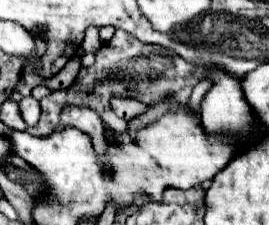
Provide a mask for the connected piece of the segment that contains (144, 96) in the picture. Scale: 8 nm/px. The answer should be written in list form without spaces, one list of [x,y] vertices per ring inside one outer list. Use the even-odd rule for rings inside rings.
[[[116,30],[114,38],[100,48],[94,66],[90,66],[90,68],[82,66],[76,80],[66,90],[54,90],[40,100],[40,106],[42,106],[40,122],[36,126],[28,128],[28,132],[34,136],[50,136],[56,130],[56,126],[60,124],[60,114],[64,108],[84,106],[84,108],[92,108],[98,114],[102,114],[104,110],[112,108],[110,100],[114,96],[136,98],[136,100],[149,105],[152,102],[166,100],[170,96],[168,92],[172,92],[172,98],[180,106],[188,106],[192,88],[200,82],[202,74],[204,72],[200,68],[196,68],[194,64],[180,58],[174,50],[158,46],[158,44],[144,44],[144,42],[136,40],[134,36],[126,34],[124,30]],[[152,86],[156,86],[158,90],[152,90]],[[154,94],[161,94],[160,100],[156,101]]]

